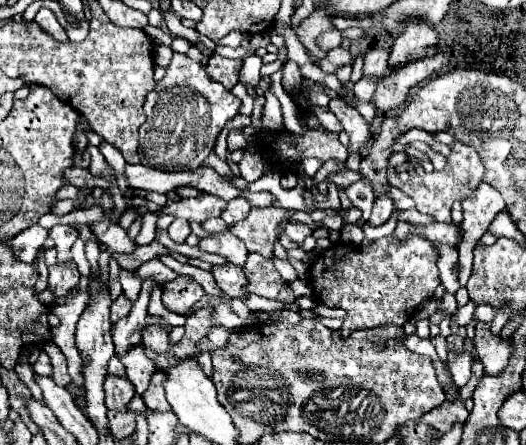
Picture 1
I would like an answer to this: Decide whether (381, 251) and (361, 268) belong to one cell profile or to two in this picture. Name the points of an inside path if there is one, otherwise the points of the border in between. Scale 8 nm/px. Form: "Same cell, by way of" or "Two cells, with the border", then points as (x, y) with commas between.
Same cell, by way of (369, 256)

